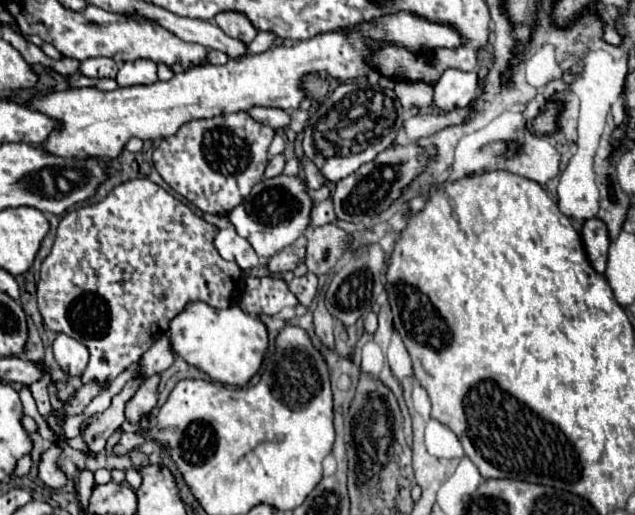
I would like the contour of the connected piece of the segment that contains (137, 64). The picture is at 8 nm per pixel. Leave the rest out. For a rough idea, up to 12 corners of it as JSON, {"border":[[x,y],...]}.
{"border":[[137,59],[119,67],[119,87],[151,85],[157,65]]}

